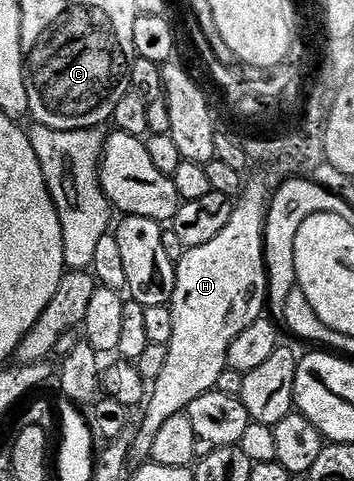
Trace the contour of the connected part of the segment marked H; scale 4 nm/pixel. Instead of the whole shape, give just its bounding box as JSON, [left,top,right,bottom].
[130,183,269,465]

